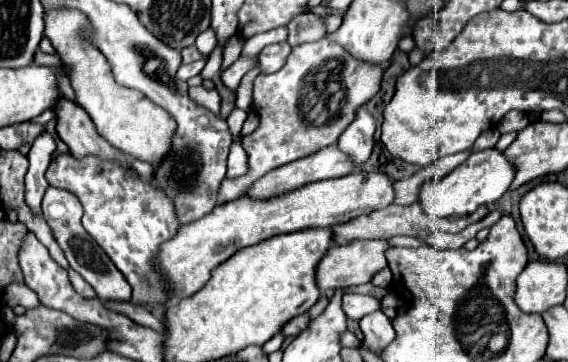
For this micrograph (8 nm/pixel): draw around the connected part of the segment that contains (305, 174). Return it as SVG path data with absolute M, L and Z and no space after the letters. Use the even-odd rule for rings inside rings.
M331 144L331 146L325 146L325 150L319 150L317 154L309 154L305 158L299 158L297 162L291 162L291 164L285 164L269 174L265 174L263 178L259 178L253 188L249 188L249 196L253 198L271 198L271 196L277 196L281 192L289 192L289 190L295 190L295 188L301 188L309 182L315 182L315 180L327 180L327 178L339 178L339 176L345 176L345 174L351 174L355 172L357 164L351 162L351 158L347 154L343 154L339 150L339 146Z

